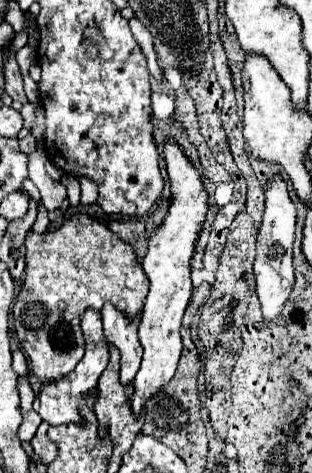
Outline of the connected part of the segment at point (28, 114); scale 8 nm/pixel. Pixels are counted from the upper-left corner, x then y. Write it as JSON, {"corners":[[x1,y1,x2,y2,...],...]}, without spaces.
{"corners":[[28,102,22,106,20,113,24,119,24,127,30,130,31,126,35,121,35,111,37,104]]}

